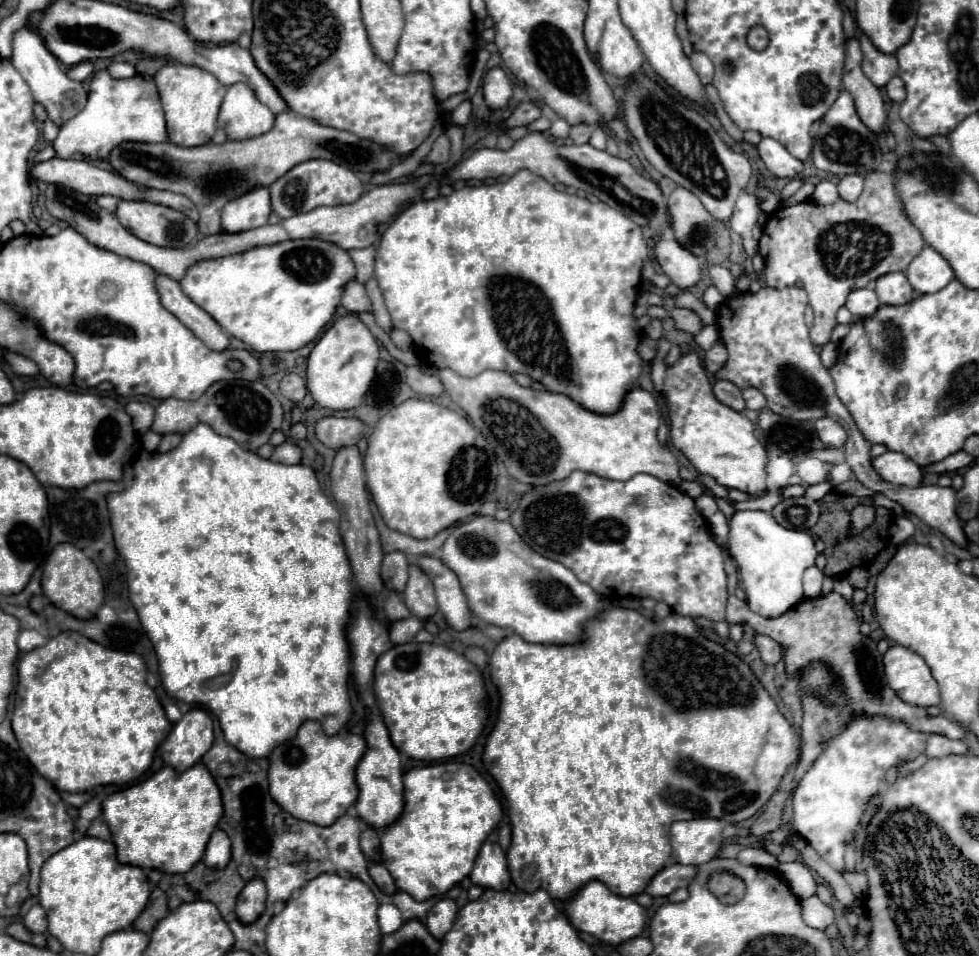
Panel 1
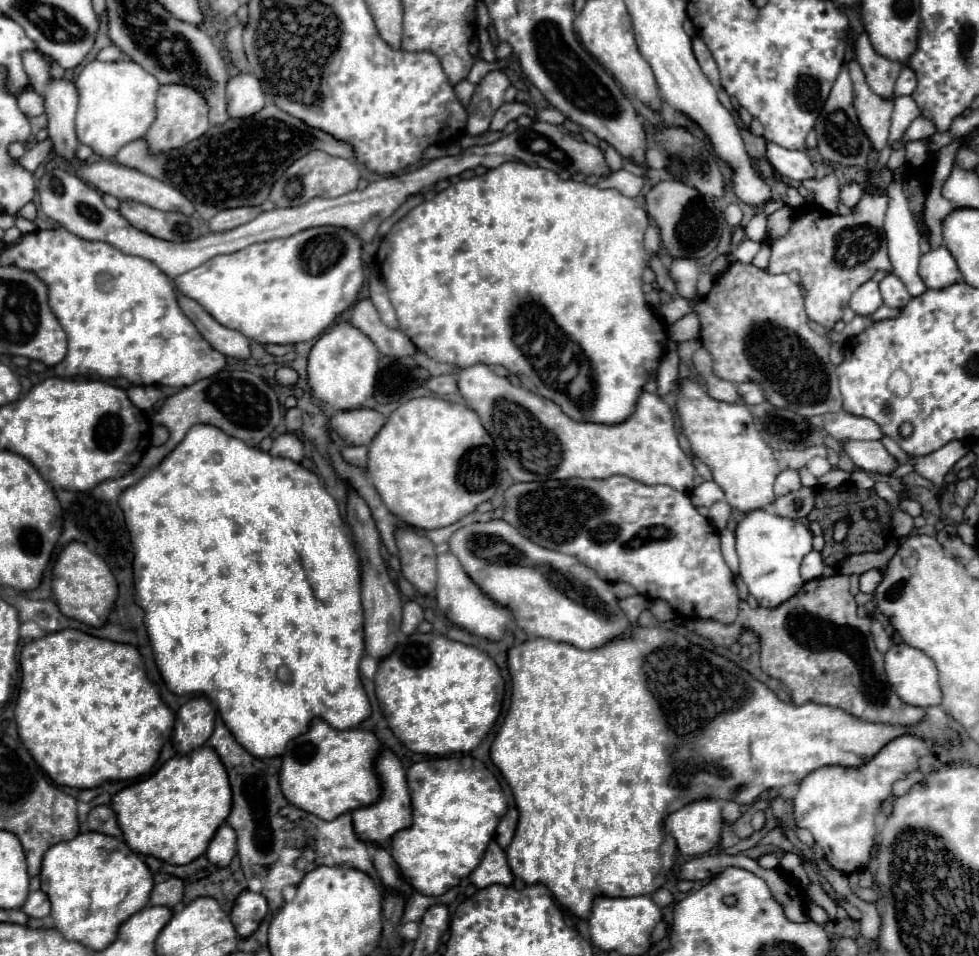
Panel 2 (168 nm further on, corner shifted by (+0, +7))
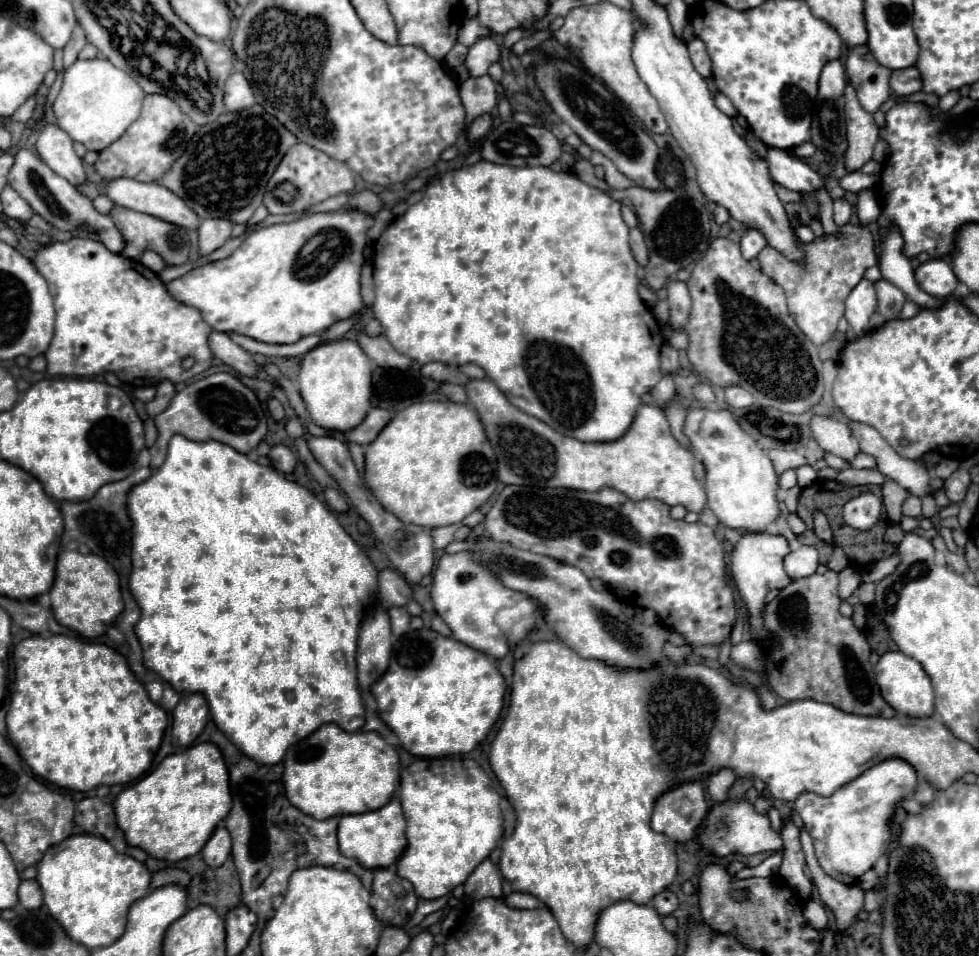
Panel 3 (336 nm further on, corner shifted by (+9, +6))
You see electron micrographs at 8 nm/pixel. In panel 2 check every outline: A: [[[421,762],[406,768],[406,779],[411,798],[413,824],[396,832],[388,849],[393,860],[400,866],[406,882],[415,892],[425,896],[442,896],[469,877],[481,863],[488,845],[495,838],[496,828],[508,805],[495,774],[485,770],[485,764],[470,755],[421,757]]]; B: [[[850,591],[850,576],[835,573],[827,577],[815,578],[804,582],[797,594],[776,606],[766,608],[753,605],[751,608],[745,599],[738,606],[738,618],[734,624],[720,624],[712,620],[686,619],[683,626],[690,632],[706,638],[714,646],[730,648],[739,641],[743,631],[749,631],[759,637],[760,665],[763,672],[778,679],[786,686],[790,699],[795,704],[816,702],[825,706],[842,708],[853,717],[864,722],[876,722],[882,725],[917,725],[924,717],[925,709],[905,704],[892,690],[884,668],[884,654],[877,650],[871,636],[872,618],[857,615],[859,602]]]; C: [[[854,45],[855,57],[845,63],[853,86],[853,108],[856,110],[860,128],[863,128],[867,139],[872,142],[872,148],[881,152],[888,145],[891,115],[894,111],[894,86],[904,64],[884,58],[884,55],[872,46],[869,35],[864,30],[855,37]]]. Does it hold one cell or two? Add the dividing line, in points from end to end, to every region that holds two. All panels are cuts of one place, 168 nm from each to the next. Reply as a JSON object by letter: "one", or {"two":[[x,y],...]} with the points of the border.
{"A":"one","B":"one","C":{"two":[[854,58],[862,70],[865,81],[870,89],[884,98],[892,99]]}}

